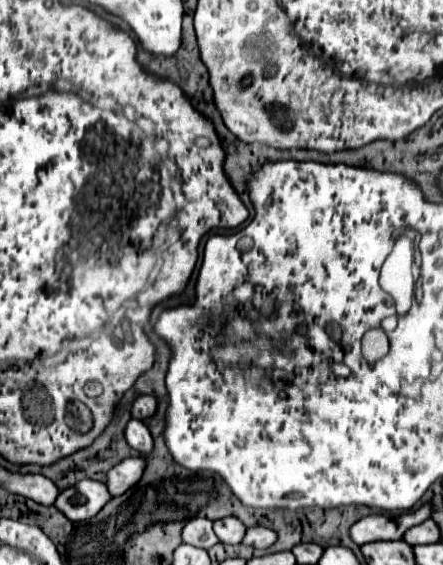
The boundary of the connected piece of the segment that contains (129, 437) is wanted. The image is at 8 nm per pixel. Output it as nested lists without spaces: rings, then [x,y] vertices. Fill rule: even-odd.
[[[131,419],[127,423],[127,427],[125,427],[125,441],[129,443],[129,447],[133,447],[139,453],[149,453],[151,445],[153,445],[149,429],[139,419]]]

